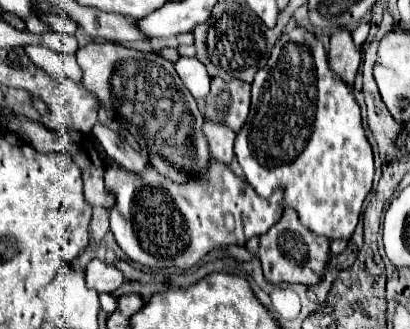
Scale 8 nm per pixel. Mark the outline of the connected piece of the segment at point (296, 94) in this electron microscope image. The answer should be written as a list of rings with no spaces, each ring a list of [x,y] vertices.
[[[291,27],[279,37],[271,49],[267,67],[259,69],[253,79],[251,109],[247,123],[235,137],[235,155],[245,171],[247,181],[263,197],[283,187],[283,207],[293,207],[301,223],[319,233],[335,239],[351,239],[361,205],[371,191],[373,183],[373,153],[361,125],[361,111],[353,91],[331,71],[323,43],[301,27]]]

